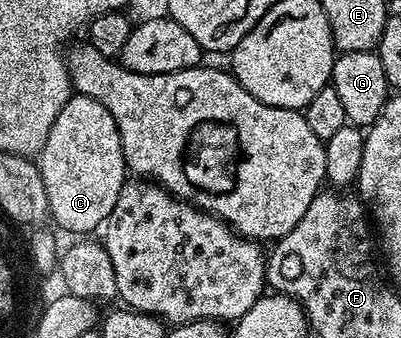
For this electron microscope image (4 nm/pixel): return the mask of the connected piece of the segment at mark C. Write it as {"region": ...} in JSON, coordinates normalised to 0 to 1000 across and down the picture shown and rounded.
{"region":[[[190,275],[135,352],[90,476],[115,553],[122,639],[182,695],[219,695],[267,657],[319,530],[302,399],[274,328],[234,290]]]}

